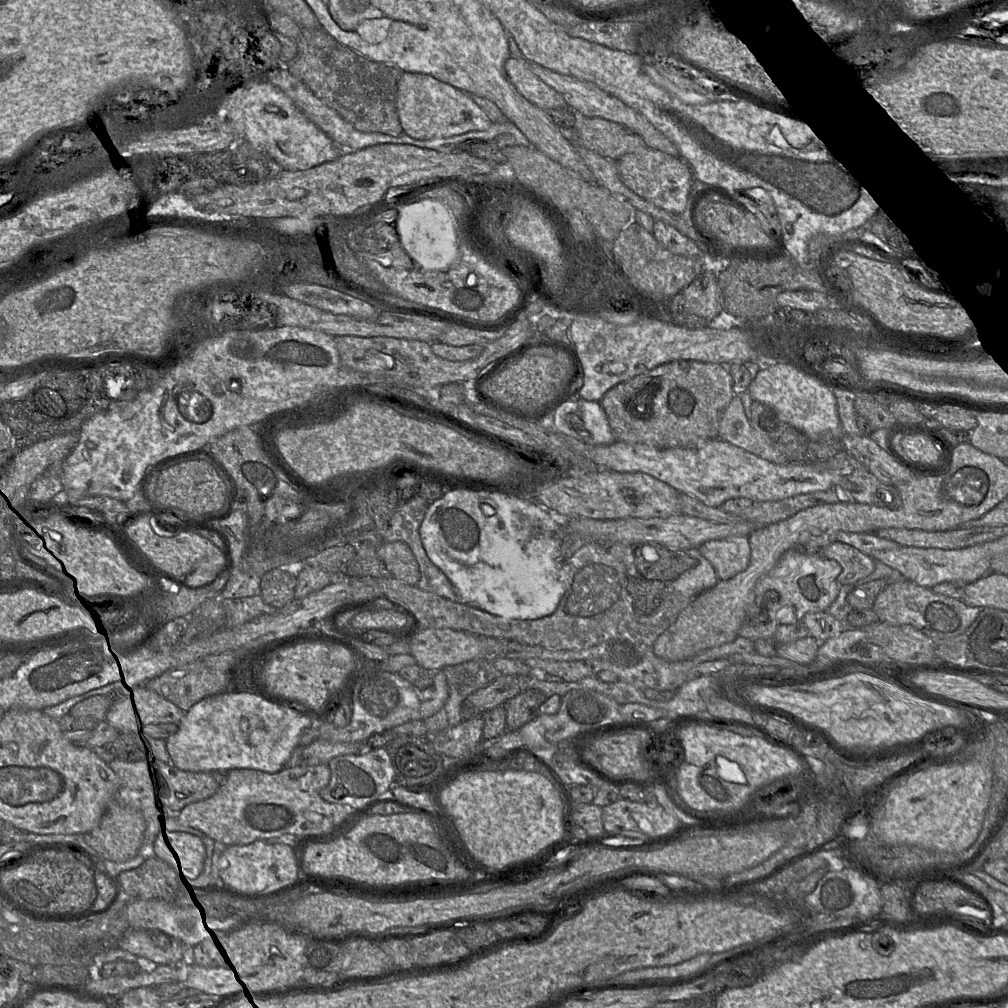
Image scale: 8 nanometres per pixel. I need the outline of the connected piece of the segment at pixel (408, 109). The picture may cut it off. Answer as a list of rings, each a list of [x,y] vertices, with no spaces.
[[[403,72],[401,74],[398,81],[396,106],[403,132],[418,140],[449,138],[470,131],[484,131],[493,124],[485,112],[471,99],[470,94],[422,73]]]

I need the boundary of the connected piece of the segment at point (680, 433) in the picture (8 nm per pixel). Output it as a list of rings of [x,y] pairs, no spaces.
[[[677,360],[615,385],[599,403],[616,440],[669,449],[701,446],[718,438],[721,415],[734,396],[726,366]]]

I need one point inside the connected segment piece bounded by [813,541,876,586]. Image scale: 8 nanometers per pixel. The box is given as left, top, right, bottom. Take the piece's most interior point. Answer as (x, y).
(856, 566)

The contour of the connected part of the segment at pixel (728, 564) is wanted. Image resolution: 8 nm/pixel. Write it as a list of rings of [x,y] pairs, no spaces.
[[[729,536],[710,540],[698,547],[720,580],[728,580],[746,569],[750,548],[748,536]]]

